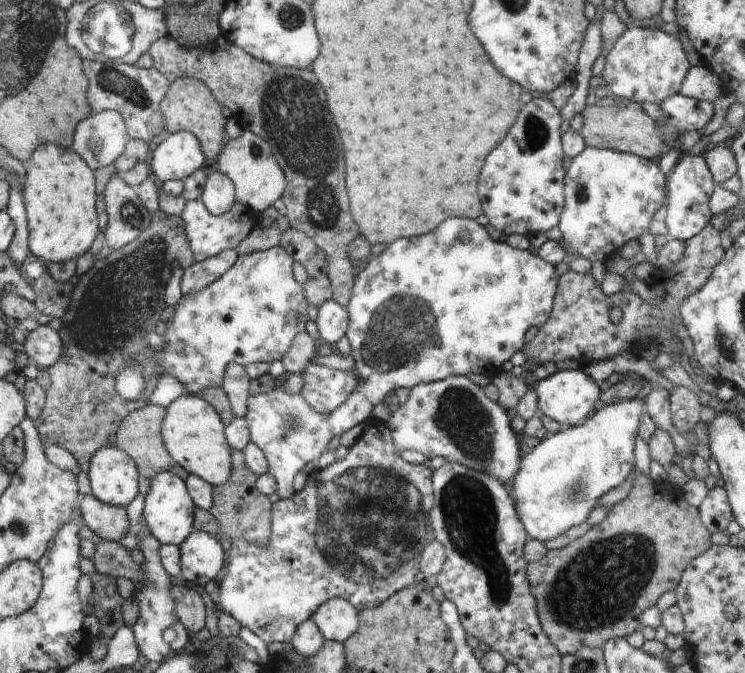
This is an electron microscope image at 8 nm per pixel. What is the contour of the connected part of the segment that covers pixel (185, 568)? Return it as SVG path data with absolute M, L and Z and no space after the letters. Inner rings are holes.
M193 531L179 546L182 580L192 582L200 589L202 584L217 580L224 566L224 550L206 531Z

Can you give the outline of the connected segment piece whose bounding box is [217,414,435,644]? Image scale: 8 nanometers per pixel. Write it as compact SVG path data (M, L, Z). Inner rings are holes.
M372 414L368 415L369 420L365 422L364 430L349 448L348 454L342 459L338 459L324 469L312 469L306 480L306 484L298 494L294 494L294 498L286 499L282 497L274 504L273 508L273 536L270 537L268 546L256 546L251 542L246 542L243 538L236 538L232 541L232 548L228 551L228 565L226 568L226 576L221 578L219 583L220 596L218 596L217 608L224 610L226 614L230 614L234 620L240 622L240 626L248 628L250 632L254 632L258 638L270 644L272 642L290 642L297 634L299 626L313 617L317 609L330 598L343 598L353 603L358 612L367 608L376 608L382 602L386 602L392 594L396 594L403 588L414 586L419 579L421 554L425 552L430 541L434 541L430 520L428 514L433 509L435 495L433 494L433 470L428 464L417 465L408 463L400 457L399 451L390 450L390 446L394 446L392 431L387 427L386 423L381 422Z

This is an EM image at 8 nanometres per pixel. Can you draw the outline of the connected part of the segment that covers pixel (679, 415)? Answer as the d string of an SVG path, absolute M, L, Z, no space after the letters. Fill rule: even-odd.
M674 385L669 392L671 420L680 434L693 432L700 421L702 404L699 396L685 386Z

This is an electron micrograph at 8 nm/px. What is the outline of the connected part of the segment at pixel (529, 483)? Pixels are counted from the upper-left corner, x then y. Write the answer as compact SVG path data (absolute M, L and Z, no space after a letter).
M628 398L600 406L584 424L548 434L526 453L526 458L521 460L521 470L514 477L512 490L514 490L514 502L517 502L517 514L525 525L529 540L540 540L540 542L552 540L564 534L570 527L582 524L592 506L596 506L596 502L607 491L622 484L626 477L633 473L634 442L640 432L642 417L647 413L644 399Z

